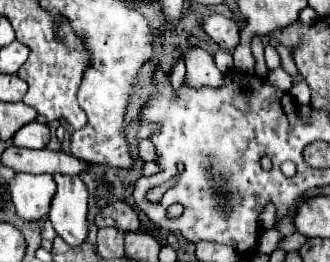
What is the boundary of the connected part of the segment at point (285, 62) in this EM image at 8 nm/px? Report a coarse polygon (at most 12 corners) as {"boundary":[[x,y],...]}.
{"boundary":[[278,45],[280,67],[294,77],[296,65],[290,49]]}

